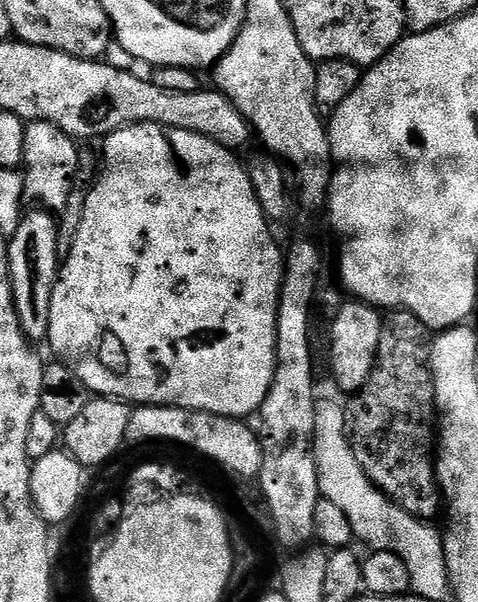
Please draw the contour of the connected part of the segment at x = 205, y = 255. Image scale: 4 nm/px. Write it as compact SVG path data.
M132 124L128 128L119 128L103 141L104 164L99 169L98 175L91 185L86 198L86 210L82 214L82 226L78 230L78 238L70 250L68 256L63 257L62 267L50 298L50 326L46 339L47 346L52 347L52 352L59 363L64 364L88 387L89 393L100 398L115 398L123 400L132 406L147 406L149 404L165 404L167 408L189 408L195 412L209 412L215 416L231 416L233 418L248 418L251 414L259 413L262 402L274 382L274 370L276 369L276 323L278 322L278 306L280 305L280 287L284 281L284 258L282 248L276 245L272 237L273 225L265 216L258 198L254 194L254 186L250 186L248 169L243 163L236 161L237 153L231 148L224 148L218 142L206 138L202 134L194 134L190 130L178 130L177 128L163 128L160 124Z

